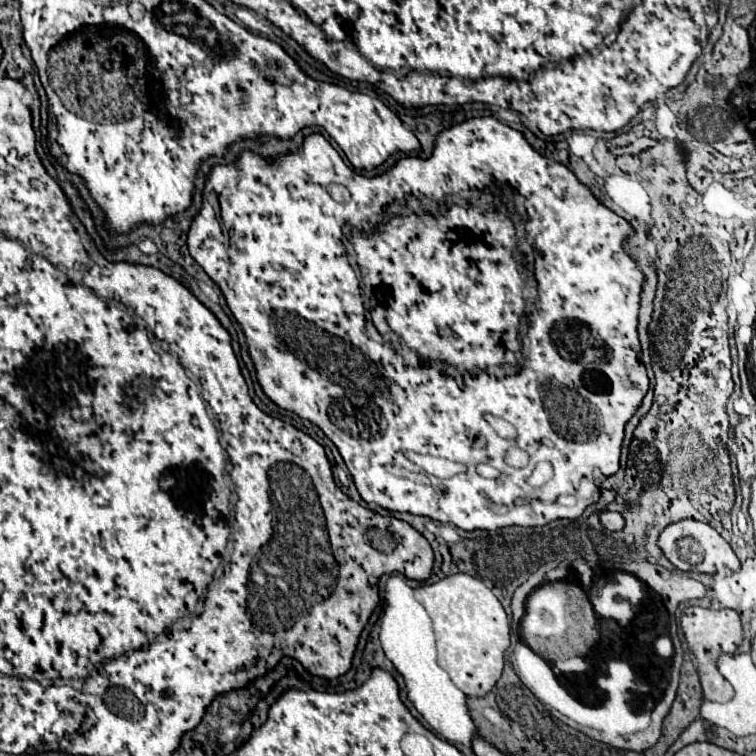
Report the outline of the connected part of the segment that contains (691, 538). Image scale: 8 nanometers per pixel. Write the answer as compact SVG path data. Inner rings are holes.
M684 519L684 521L678 521L678 523L668 525L660 533L658 545L664 551L666 559L676 569L686 571L686 573L694 573L694 571L700 571L700 573L716 573L718 565L730 567L732 571L740 569L740 561L738 561L736 553L732 551L732 547L728 545L728 541L724 541L722 535L716 529L712 529L710 525L700 523L700 521L694 521L694 519Z

